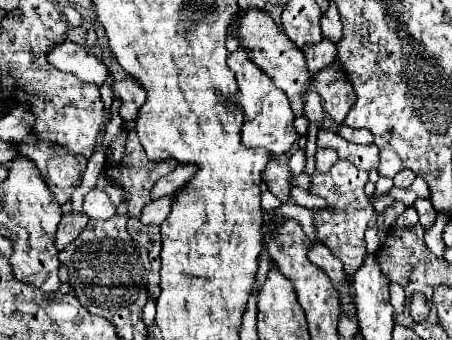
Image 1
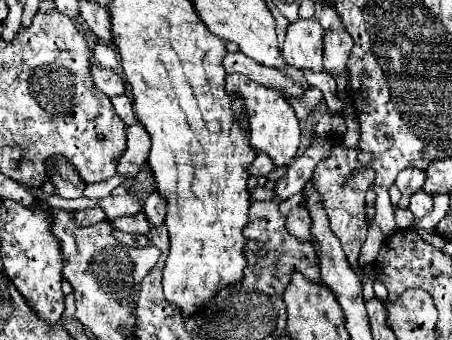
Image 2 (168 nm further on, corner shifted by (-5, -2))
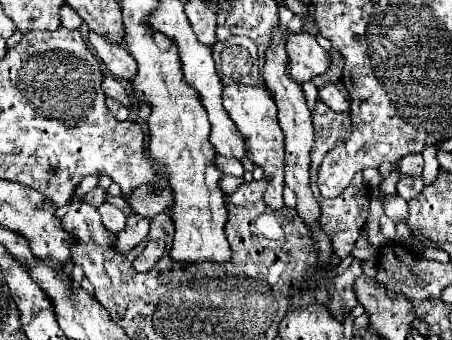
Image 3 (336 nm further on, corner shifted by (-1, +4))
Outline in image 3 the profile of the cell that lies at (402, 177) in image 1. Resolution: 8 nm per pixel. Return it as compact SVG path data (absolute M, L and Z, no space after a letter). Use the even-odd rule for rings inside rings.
M414 153L414 155L406 155L404 159L400 159L396 163L396 171L404 177L420 177L422 173L422 155Z

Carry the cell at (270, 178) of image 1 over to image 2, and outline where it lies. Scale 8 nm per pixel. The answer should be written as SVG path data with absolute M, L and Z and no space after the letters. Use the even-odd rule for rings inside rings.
M256 151L256 159L246 169L254 177L266 177L274 169L274 163L272 163L272 159L268 159L268 155L264 151Z

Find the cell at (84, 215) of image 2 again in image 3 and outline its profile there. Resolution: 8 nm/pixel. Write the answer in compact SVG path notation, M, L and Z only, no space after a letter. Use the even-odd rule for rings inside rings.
M94 187L92 191L88 191L86 195L84 195L84 201L88 201L88 205L92 205L92 207L100 207L102 203L104 203L104 189L100 189L100 187Z

